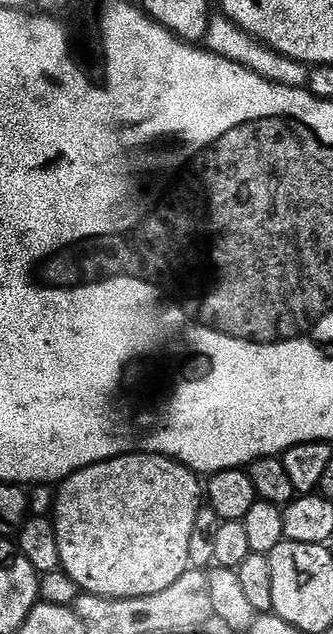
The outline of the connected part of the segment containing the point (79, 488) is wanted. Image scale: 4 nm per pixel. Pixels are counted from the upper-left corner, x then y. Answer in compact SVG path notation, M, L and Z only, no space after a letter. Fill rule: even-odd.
M125 453L122 457L112 457L86 469L75 471L56 486L55 492L57 501L53 505L51 516L55 535L59 538L60 568L67 575L71 575L71 579L75 579L82 593L90 593L105 599L135 599L143 595L156 595L166 587L171 587L171 583L175 583L175 579L179 579L179 575L183 575L191 567L187 547L191 540L191 531L195 527L195 515L203 508L203 481L185 465L177 464L170 457L160 457L158 453Z

